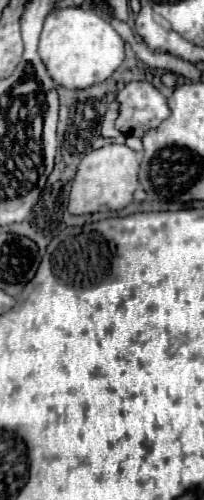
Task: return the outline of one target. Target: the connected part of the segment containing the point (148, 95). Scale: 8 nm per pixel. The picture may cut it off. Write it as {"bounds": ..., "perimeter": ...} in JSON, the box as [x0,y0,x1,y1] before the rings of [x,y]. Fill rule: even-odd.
{"bounds":[114,82,170,138],"perimeter":[[[130,82],[118,94],[116,102],[120,104],[118,118],[114,126],[124,136],[142,138],[146,130],[158,126],[170,116],[166,96],[162,96],[148,82]]]}

